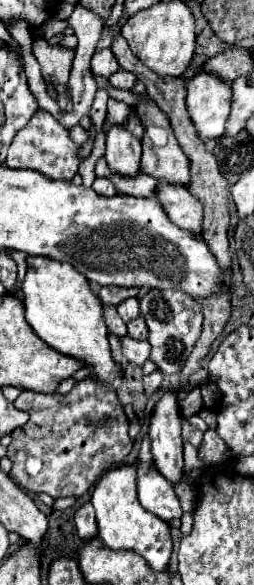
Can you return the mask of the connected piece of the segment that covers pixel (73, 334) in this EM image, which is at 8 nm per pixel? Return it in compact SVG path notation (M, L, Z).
M29 257L29 271L23 281L23 305L25 315L33 331L55 351L83 361L91 367L91 377L111 383L113 389L121 387L121 369L111 357L111 347L107 341L107 325L103 321L103 303L99 295L91 289L89 281L71 265L47 257Z

